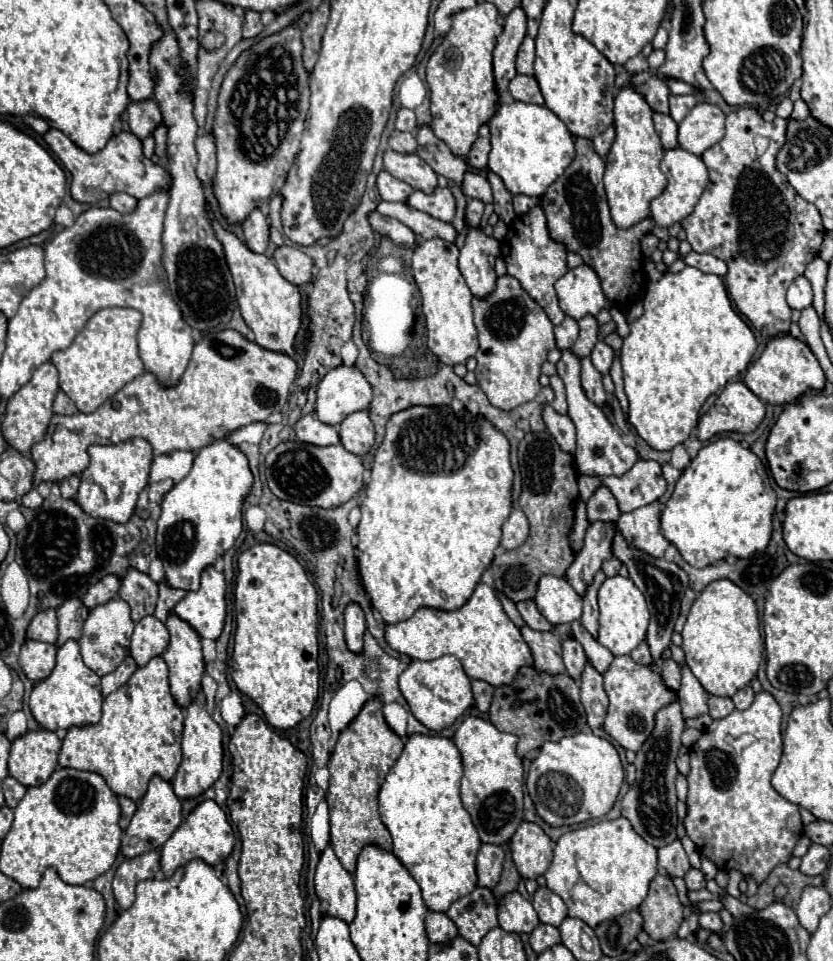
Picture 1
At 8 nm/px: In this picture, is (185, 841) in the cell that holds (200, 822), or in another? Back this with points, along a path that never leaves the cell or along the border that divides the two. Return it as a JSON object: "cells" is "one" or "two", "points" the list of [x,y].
{"cells":"one","points":[[195,825],[196,840]]}

